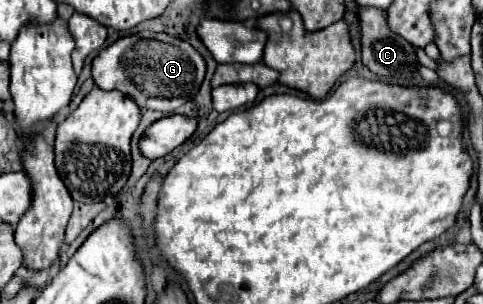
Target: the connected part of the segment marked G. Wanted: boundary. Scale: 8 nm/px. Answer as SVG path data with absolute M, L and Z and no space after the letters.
M136 32L104 48L92 60L92 78L98 88L120 90L130 96L140 110L174 112L198 94L204 80L204 58L184 40L156 32Z

